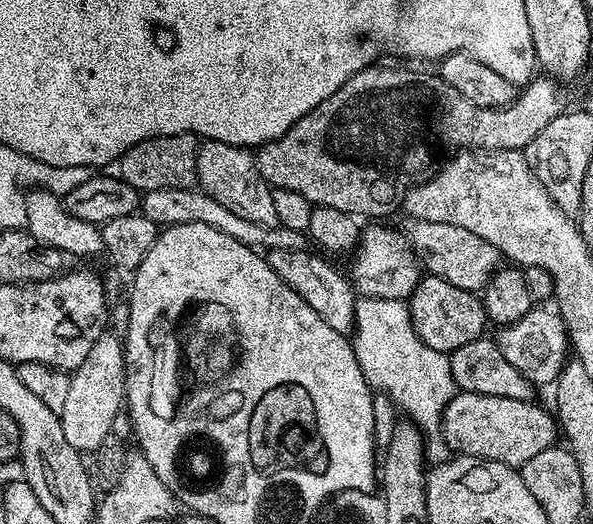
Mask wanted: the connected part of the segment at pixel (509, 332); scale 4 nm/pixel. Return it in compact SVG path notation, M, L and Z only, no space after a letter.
M541 305L534 306L519 321L502 326L500 331L501 336L496 336L495 342L503 357L507 357L507 361L511 361L511 365L515 365L515 369L519 369L519 373L523 373L523 377L530 379L534 385L552 384L570 358L569 330L556 310L544 311Z

